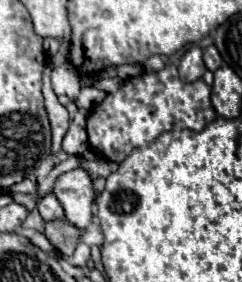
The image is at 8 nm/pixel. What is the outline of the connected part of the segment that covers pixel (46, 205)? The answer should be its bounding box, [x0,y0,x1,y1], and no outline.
[38,194,64,220]

